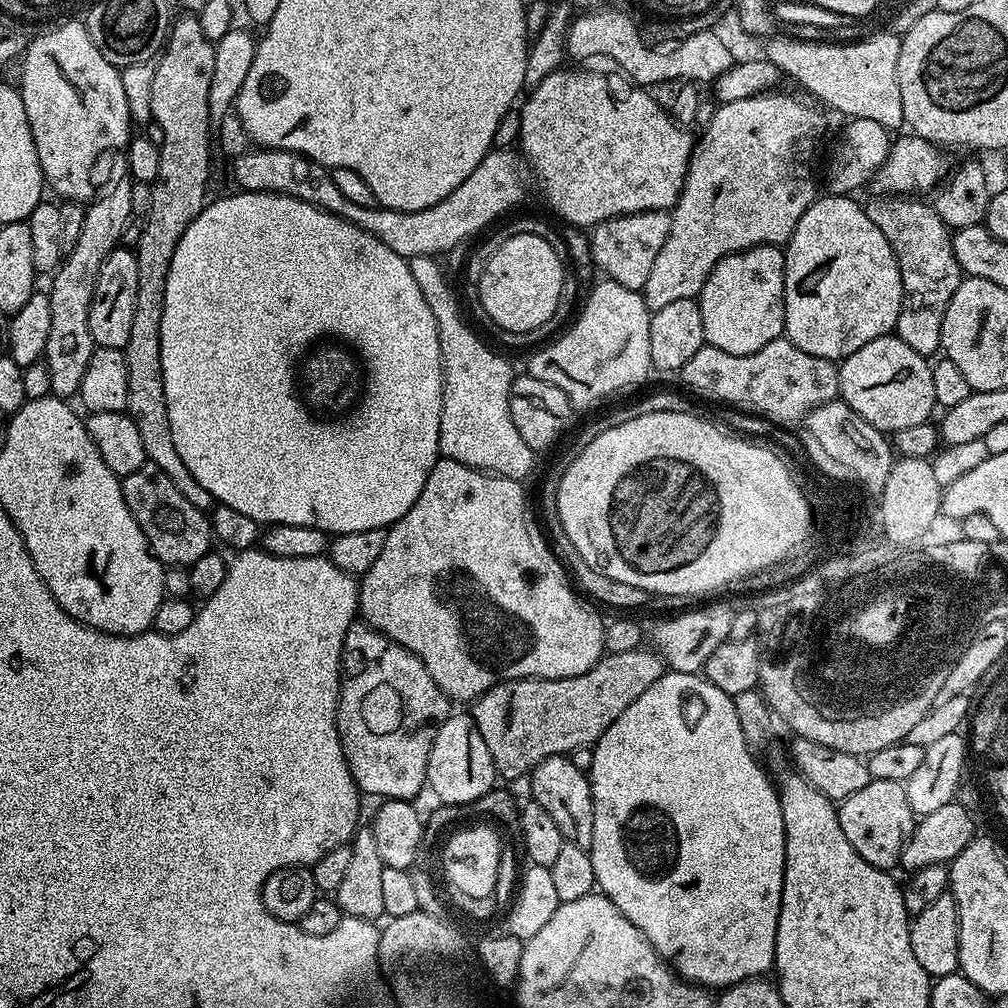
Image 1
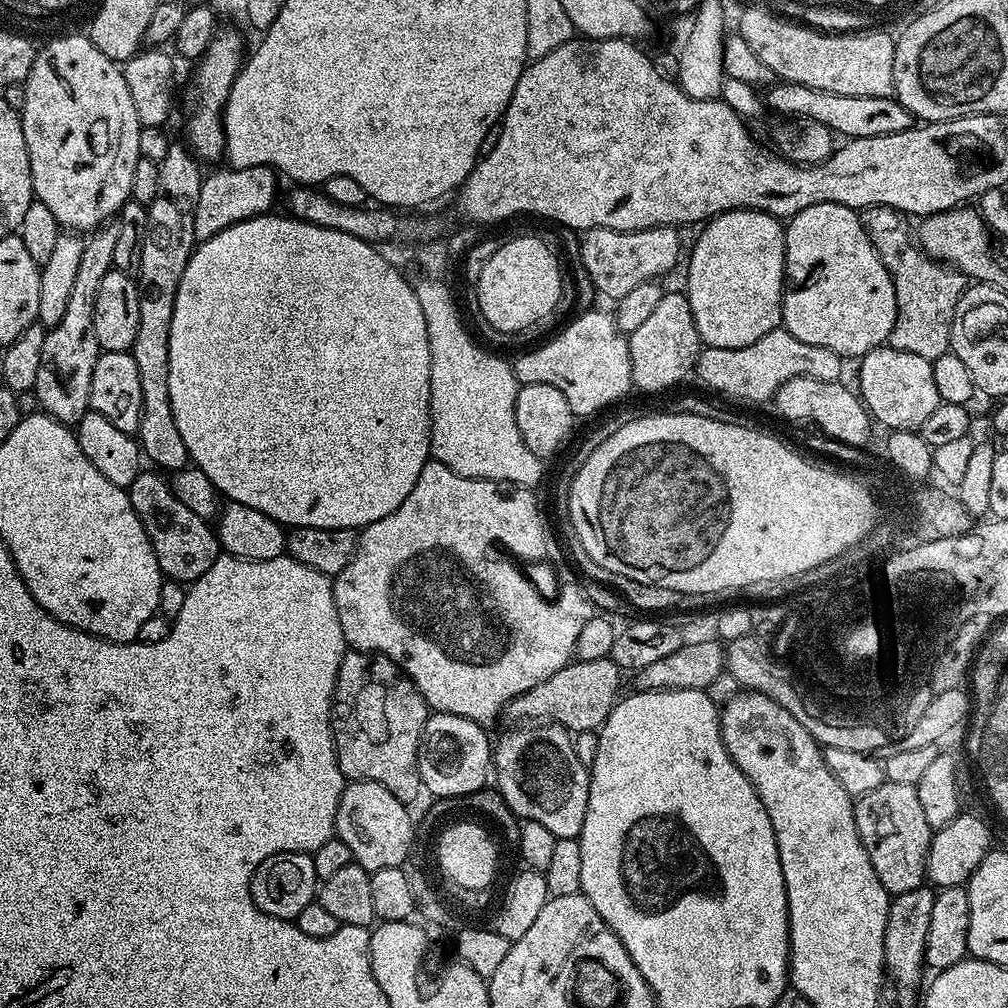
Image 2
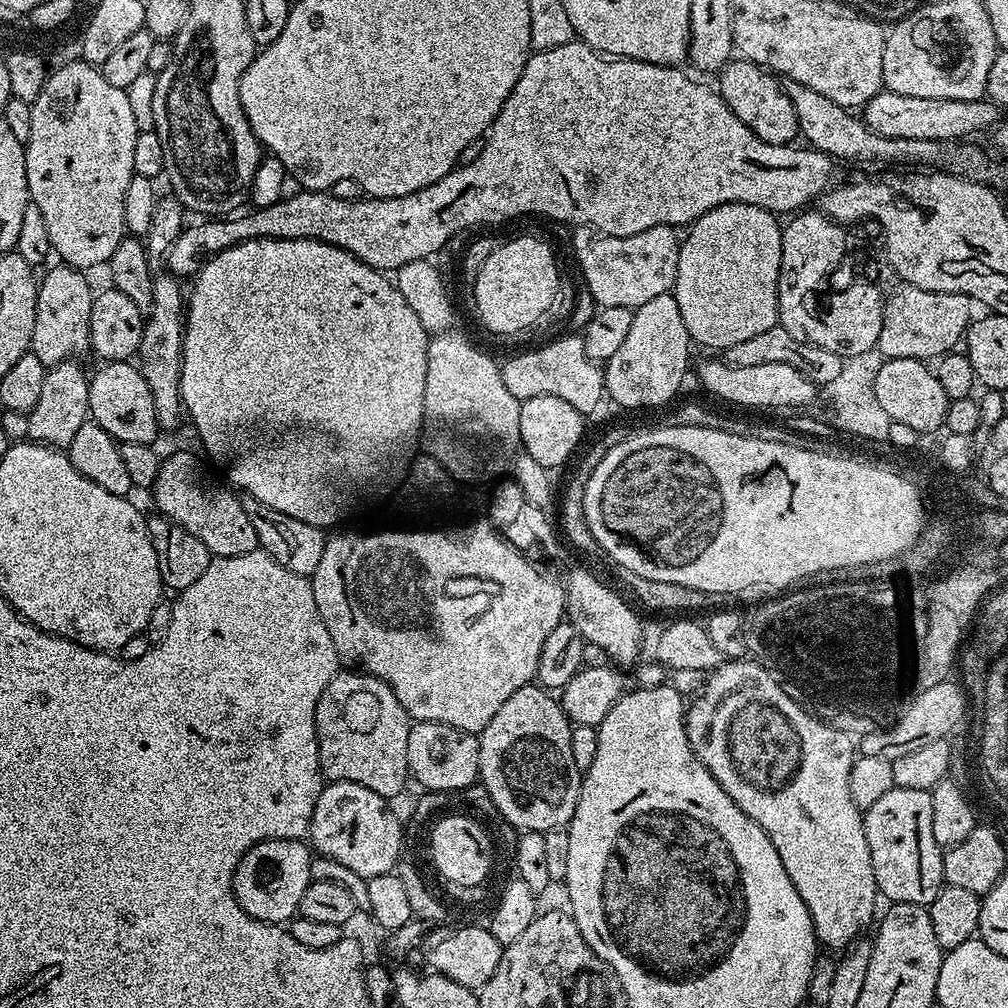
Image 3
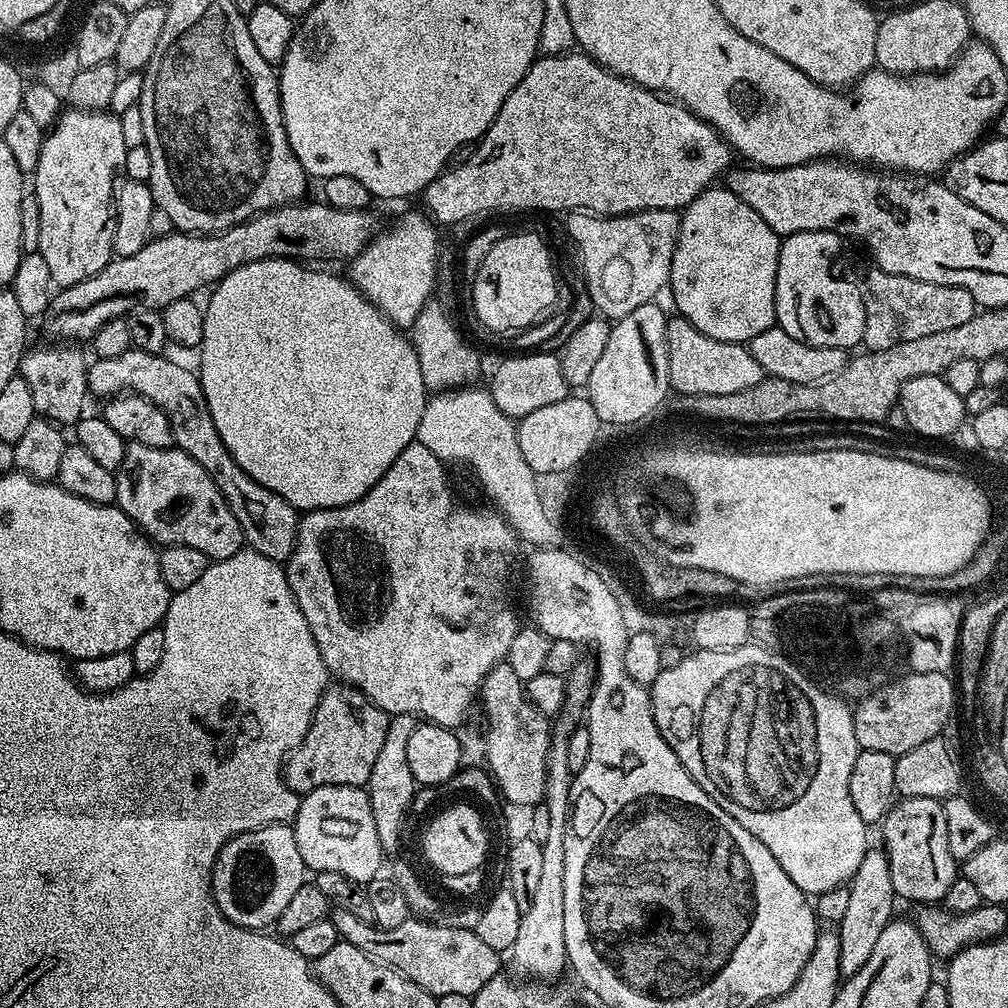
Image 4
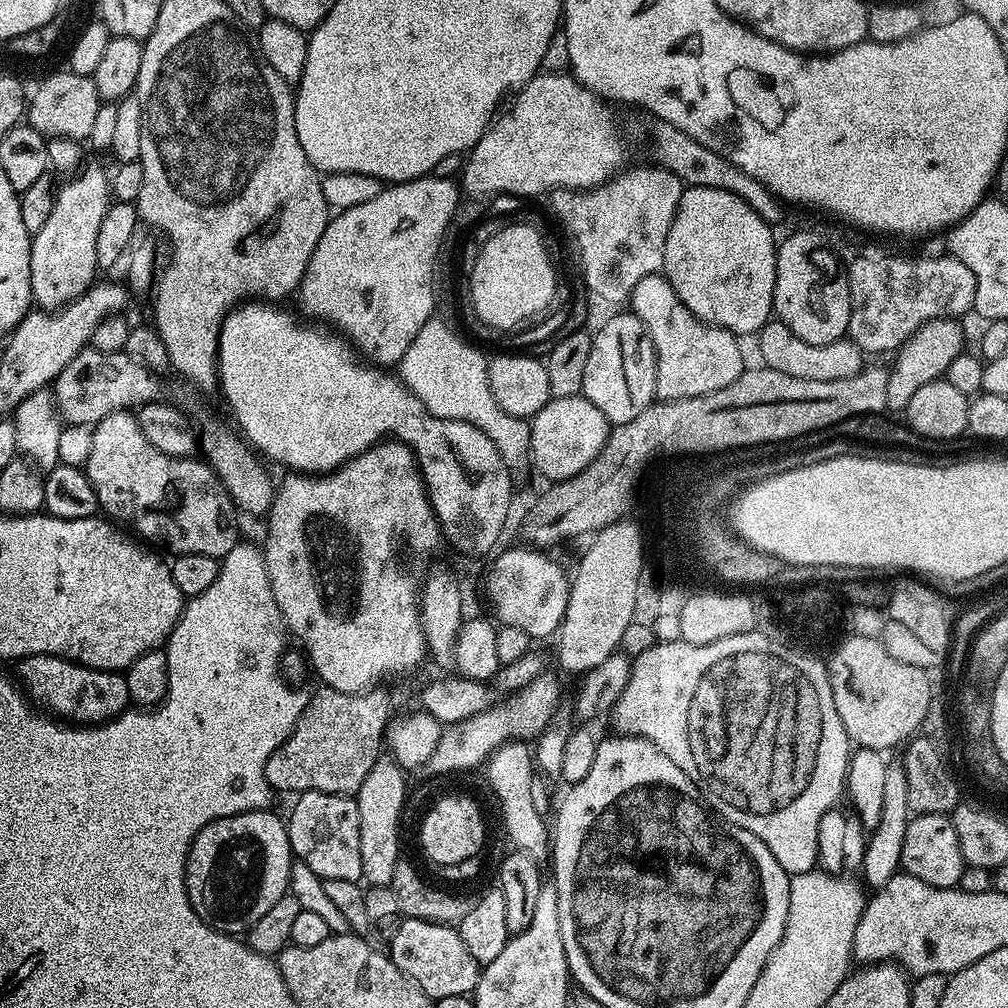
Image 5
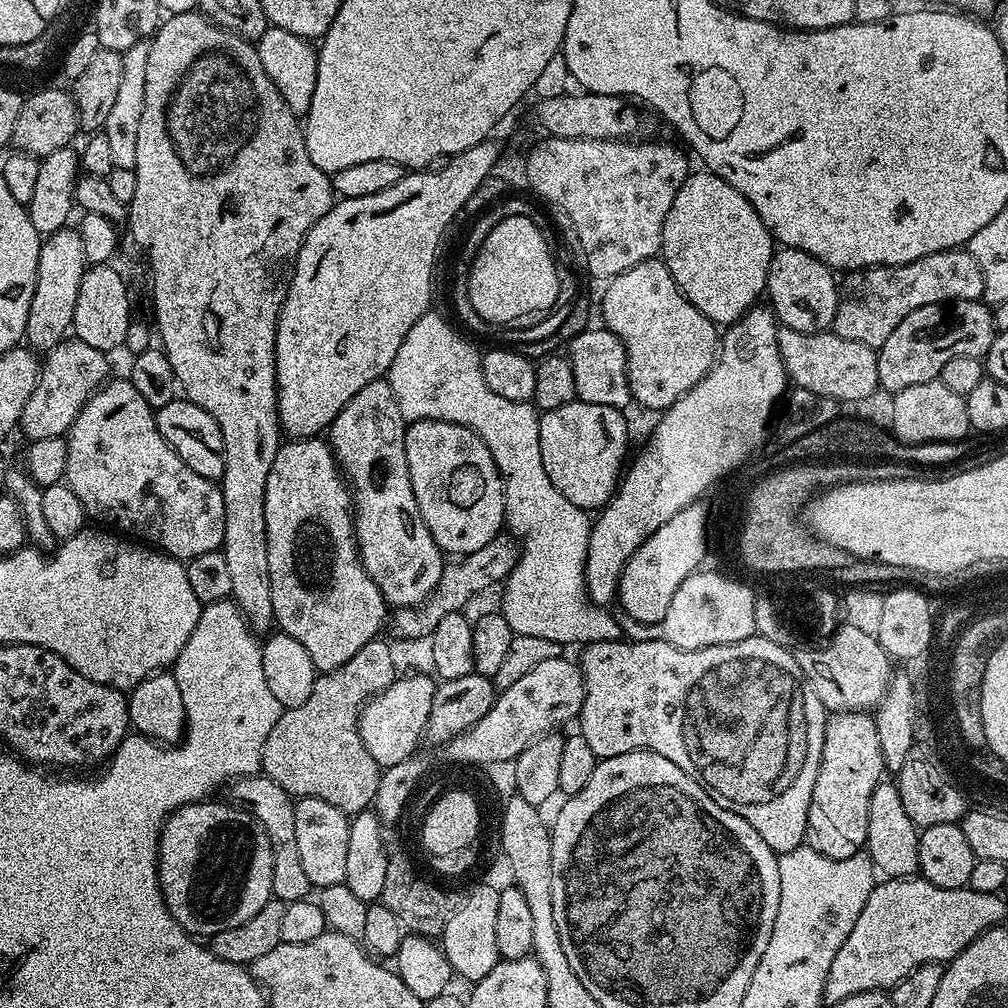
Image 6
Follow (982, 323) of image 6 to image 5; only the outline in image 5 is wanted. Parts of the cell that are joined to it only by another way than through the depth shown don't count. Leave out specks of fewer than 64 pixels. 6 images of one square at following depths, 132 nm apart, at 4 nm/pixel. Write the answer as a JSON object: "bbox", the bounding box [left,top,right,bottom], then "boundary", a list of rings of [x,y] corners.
{"bbox":[886,317,964,414],"boundary":[[[953,317],[931,320],[924,323],[900,349],[897,349],[894,368],[889,369],[888,375],[886,410],[889,413],[900,414],[907,411],[910,398],[920,386],[943,377],[950,362],[964,350],[964,330],[961,324],[963,323],[959,319]]]}

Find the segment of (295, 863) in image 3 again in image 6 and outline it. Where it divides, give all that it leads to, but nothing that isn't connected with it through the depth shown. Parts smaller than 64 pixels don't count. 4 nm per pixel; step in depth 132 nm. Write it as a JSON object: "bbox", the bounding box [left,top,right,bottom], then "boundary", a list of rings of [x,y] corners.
{"bbox":[158,802,274,938],"boundary":[[[212,802],[184,804],[176,812],[169,812],[167,820],[164,821],[160,829],[160,855],[158,857],[160,889],[168,906],[168,913],[184,927],[185,932],[196,938],[211,938],[217,932],[230,930],[234,926],[242,926],[242,922],[250,922],[250,918],[254,918],[254,914],[258,914],[258,910],[262,910],[262,906],[266,906],[266,902],[273,899],[274,854],[272,852],[272,843],[266,834],[266,830],[249,812],[244,811],[239,806],[233,806],[228,802],[223,802],[224,804],[208,803]]]}

